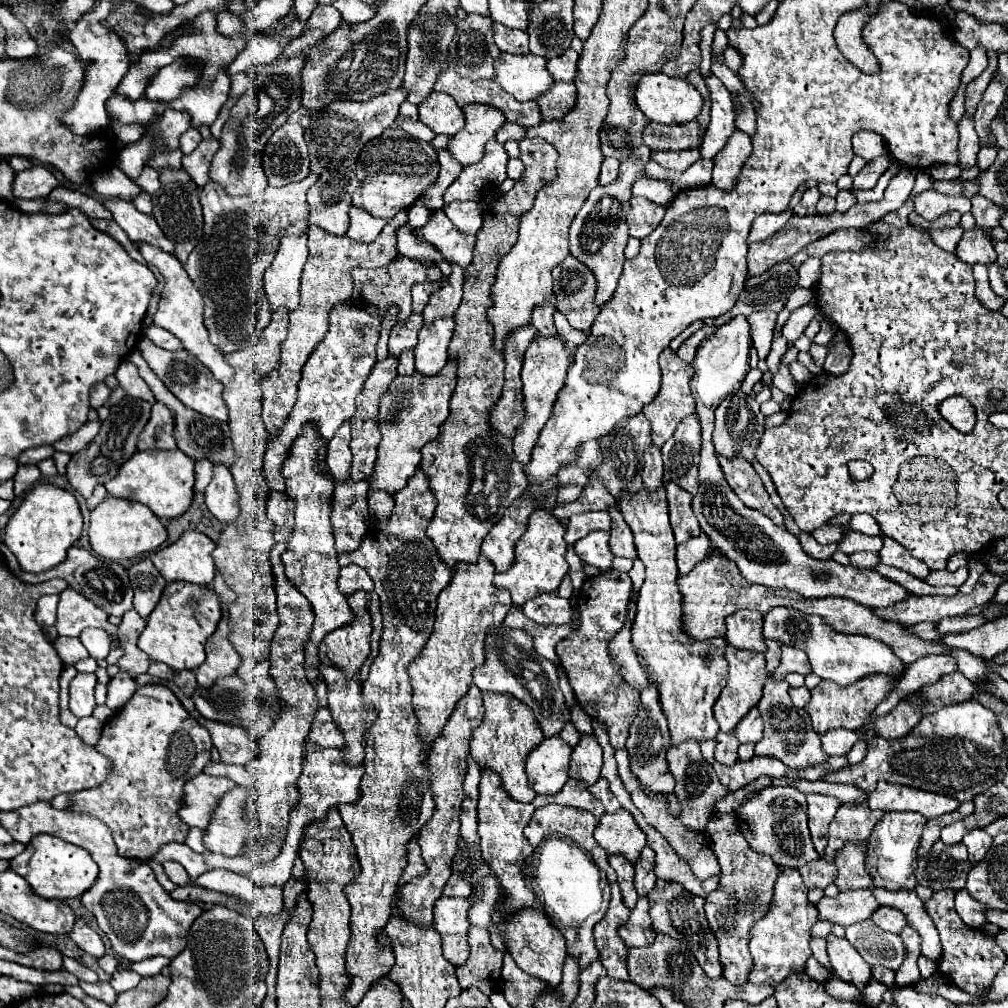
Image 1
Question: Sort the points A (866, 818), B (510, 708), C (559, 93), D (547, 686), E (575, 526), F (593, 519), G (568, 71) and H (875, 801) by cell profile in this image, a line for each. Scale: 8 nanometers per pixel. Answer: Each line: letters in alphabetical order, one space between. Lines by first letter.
A
B
C
D
E F
G
H

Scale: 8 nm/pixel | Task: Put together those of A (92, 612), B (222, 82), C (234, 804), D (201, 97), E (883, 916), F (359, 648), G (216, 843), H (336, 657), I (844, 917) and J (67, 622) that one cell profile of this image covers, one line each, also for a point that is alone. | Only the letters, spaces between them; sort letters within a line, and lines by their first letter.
A J
B D
C G
E
F H
I

